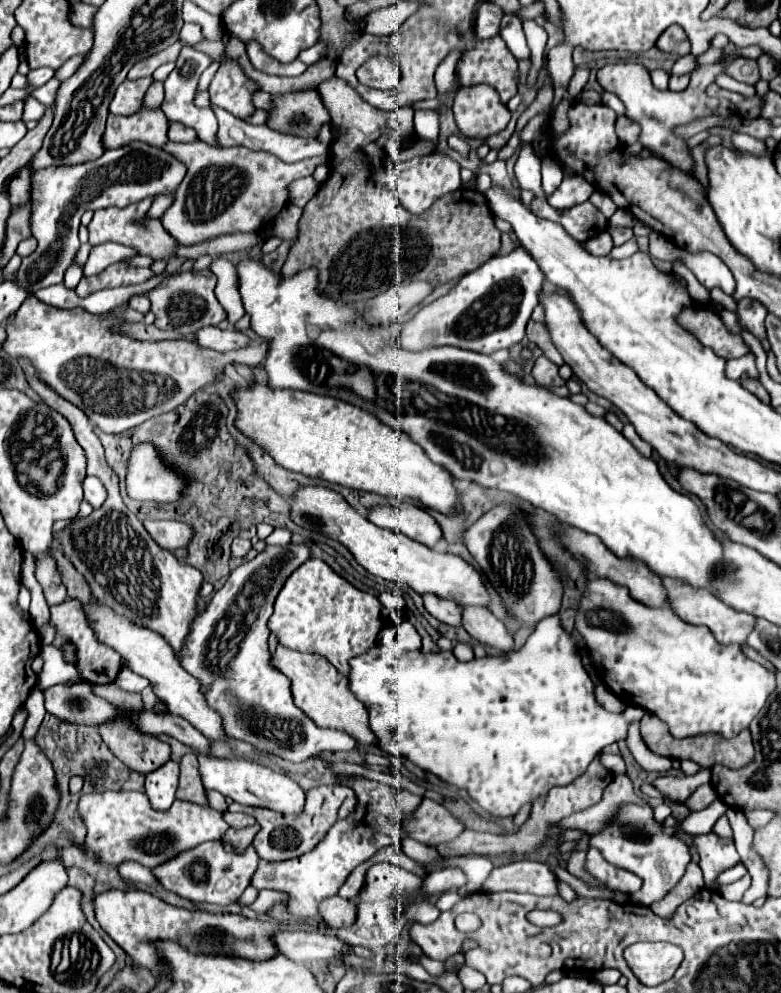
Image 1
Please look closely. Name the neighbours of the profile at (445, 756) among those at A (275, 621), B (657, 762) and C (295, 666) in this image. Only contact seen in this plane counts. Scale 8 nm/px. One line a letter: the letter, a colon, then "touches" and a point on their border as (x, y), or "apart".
A: touches (351, 659)
B: touches (629, 727)
C: touches (365, 710)

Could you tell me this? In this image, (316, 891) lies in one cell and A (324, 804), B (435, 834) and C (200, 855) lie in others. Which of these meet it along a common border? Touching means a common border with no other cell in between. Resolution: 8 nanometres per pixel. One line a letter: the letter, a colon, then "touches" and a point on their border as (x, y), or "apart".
A: touches (326, 832)
B: touches (409, 812)
C: touches (254, 872)

